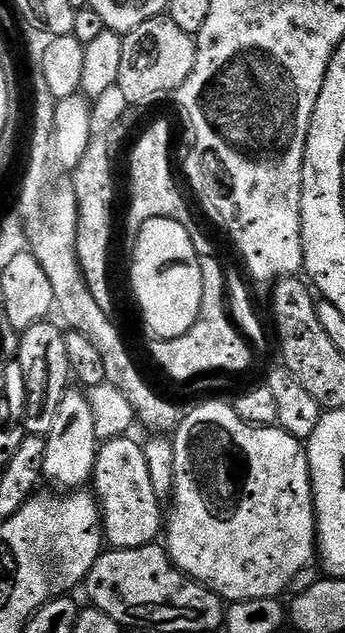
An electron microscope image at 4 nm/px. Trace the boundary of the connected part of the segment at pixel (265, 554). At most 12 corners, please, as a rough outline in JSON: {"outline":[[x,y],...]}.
{"outline":[[212,399],[172,439],[172,564],[275,599],[317,554],[305,444]]}

